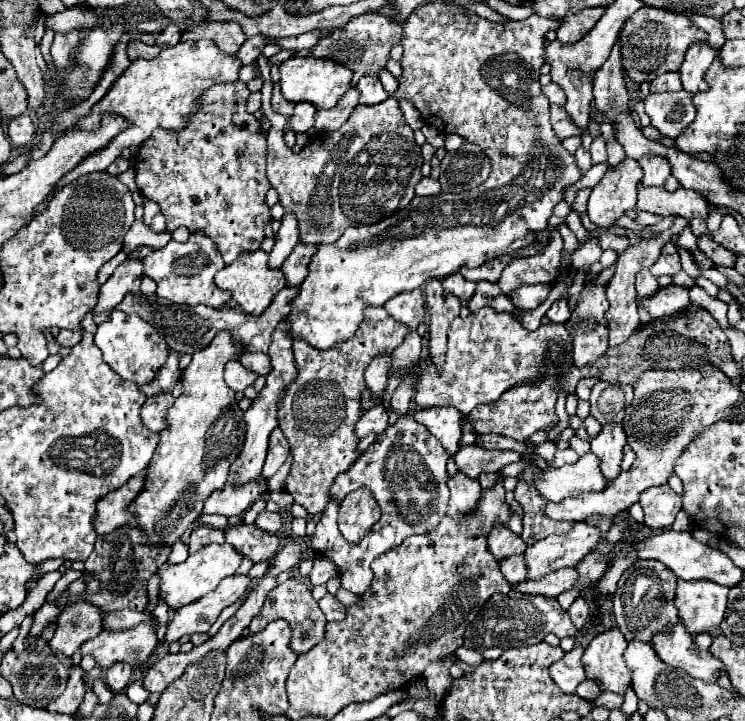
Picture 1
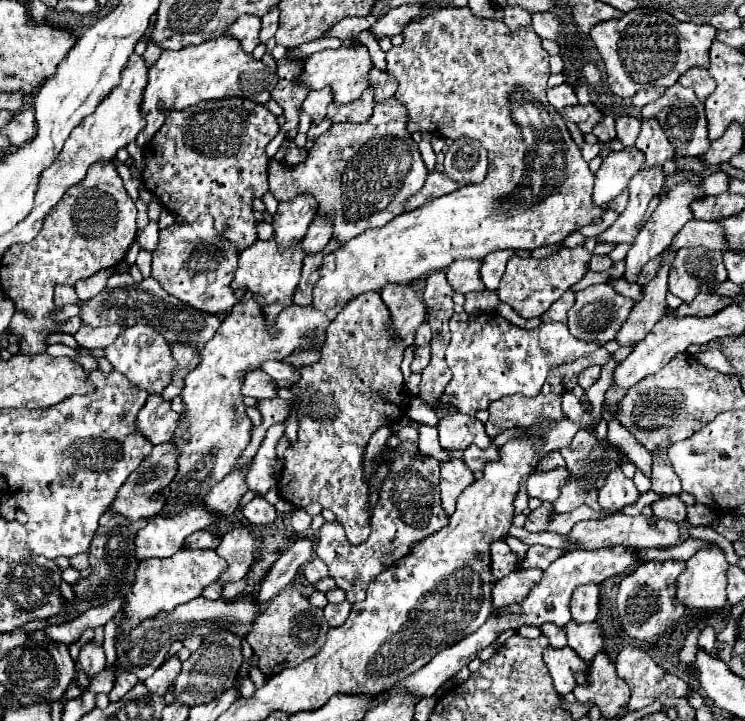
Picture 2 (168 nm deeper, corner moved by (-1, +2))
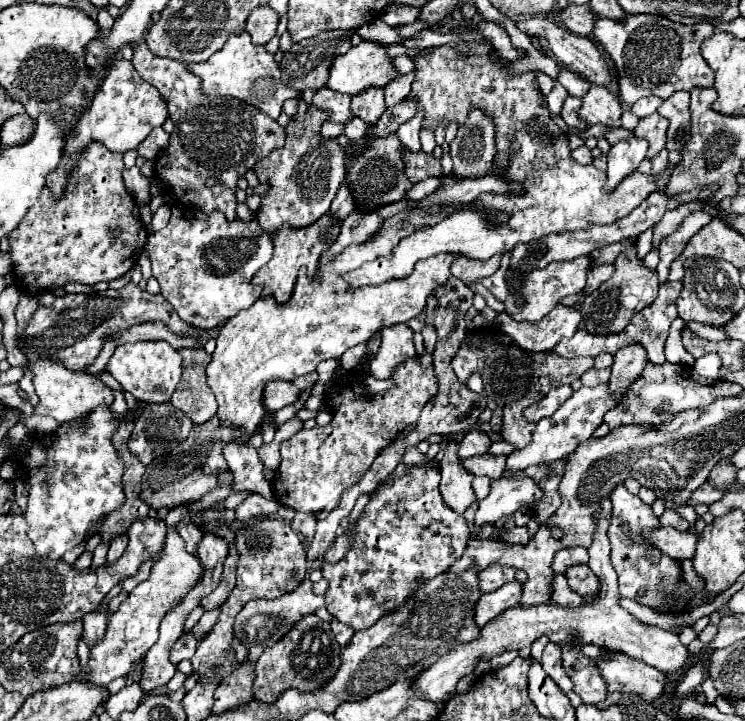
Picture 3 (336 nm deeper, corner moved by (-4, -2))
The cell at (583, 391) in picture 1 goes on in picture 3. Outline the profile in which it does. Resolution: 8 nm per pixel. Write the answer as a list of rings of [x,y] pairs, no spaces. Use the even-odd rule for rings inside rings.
[[[591,368],[591,370],[587,370],[587,372],[581,376],[581,382],[583,382],[583,386],[607,384],[607,382],[609,382],[609,374],[611,374],[609,368],[605,368],[605,370],[595,370],[595,368]]]

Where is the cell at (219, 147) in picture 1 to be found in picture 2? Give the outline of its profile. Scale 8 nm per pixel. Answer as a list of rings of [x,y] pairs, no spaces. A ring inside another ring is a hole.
[[[222,98],[220,102],[202,102],[184,108],[182,112],[170,112],[162,128],[144,148],[146,166],[142,172],[142,184],[162,202],[168,212],[182,216],[184,224],[194,222],[200,214],[210,214],[220,236],[236,244],[238,252],[242,252],[258,238],[252,200],[268,192],[266,144],[278,134],[278,130],[280,126],[272,112],[268,112],[262,104],[254,104],[252,100],[244,98]]]

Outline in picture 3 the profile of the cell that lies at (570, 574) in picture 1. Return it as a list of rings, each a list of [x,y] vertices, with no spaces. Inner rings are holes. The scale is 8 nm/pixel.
[[[513,580],[509,584],[503,584],[495,592],[483,594],[475,602],[475,624],[479,624],[479,628],[483,628],[489,620],[493,620],[495,616],[499,616],[507,608],[517,606],[519,598],[521,598],[521,590],[523,590],[523,584],[519,584],[517,580]]]

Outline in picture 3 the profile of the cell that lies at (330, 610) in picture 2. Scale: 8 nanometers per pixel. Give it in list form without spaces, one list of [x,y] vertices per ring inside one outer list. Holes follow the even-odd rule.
[[[333,618],[333,622],[331,622],[331,630],[333,630],[335,640],[339,642],[339,646],[341,646],[341,648],[345,648],[345,646],[351,642],[351,636],[355,634],[355,630],[353,630],[351,626],[341,624],[341,622],[339,622],[339,620],[335,620],[335,618]]]

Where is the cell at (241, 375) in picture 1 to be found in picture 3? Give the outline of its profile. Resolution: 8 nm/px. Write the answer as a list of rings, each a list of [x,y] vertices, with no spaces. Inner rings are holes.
[[[269,382],[263,392],[263,404],[267,410],[275,412],[283,406],[289,406],[299,400],[301,390],[295,388],[293,382]]]

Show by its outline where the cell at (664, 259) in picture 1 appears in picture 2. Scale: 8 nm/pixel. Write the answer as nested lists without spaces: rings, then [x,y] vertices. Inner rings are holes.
[[[680,248],[670,268],[668,290],[684,302],[692,302],[698,292],[708,292],[726,280],[720,250]]]

